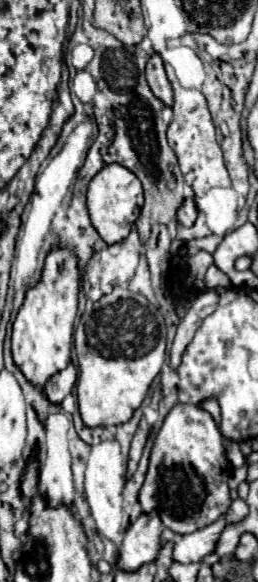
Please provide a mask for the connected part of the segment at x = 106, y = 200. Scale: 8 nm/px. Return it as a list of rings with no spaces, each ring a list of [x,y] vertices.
[[[107,164],[89,182],[89,192],[87,192],[89,216],[91,216],[91,222],[93,222],[95,230],[99,232],[99,236],[107,244],[121,242],[129,234],[131,226],[139,218],[141,206],[143,206],[141,182],[139,182],[139,178],[131,170],[123,168],[121,164]]]

